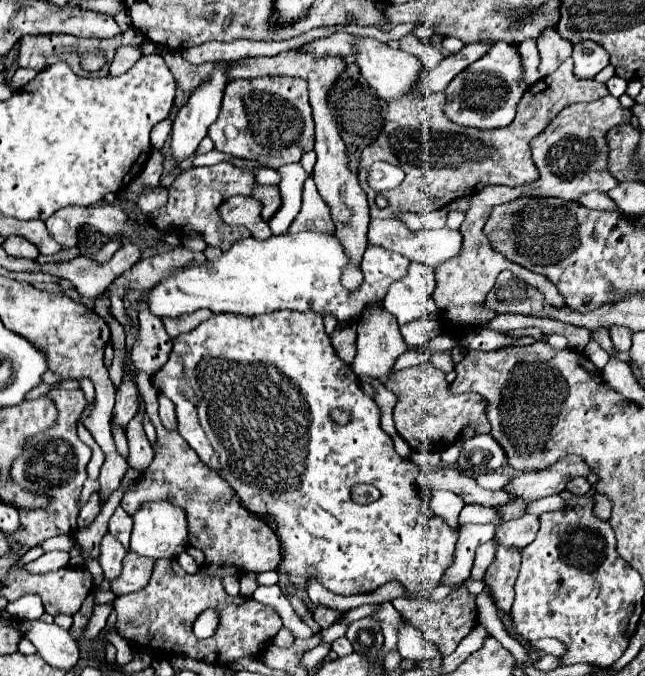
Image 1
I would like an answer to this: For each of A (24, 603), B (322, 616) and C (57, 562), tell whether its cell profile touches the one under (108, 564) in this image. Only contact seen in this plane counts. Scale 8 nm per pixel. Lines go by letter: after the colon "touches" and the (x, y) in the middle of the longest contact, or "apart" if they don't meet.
A: apart
B: apart
C: apart

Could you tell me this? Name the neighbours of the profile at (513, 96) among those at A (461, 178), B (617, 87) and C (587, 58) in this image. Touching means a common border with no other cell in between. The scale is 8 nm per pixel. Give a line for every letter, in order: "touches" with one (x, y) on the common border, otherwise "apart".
A: touches (481, 128)
B: apart
C: apart

